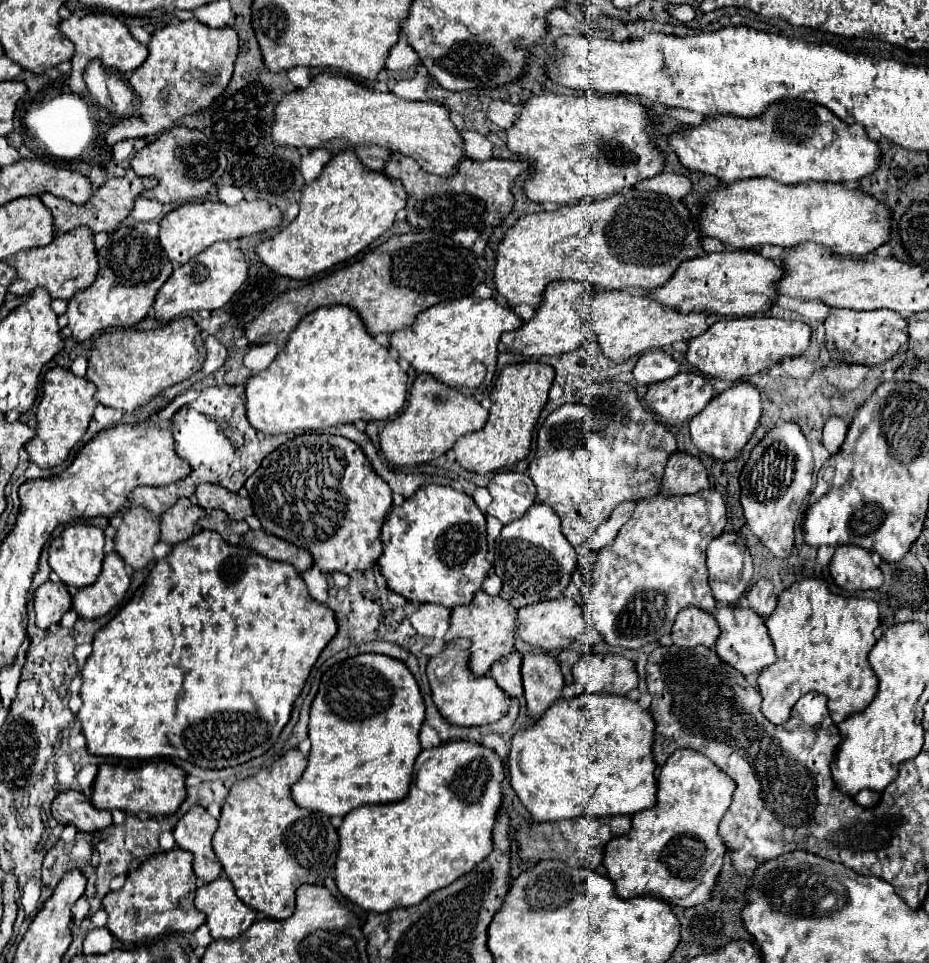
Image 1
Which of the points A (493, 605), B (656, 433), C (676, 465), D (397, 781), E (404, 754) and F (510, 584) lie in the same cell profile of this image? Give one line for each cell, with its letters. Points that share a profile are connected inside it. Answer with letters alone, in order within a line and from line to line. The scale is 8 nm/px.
A
B
C
D E
F

